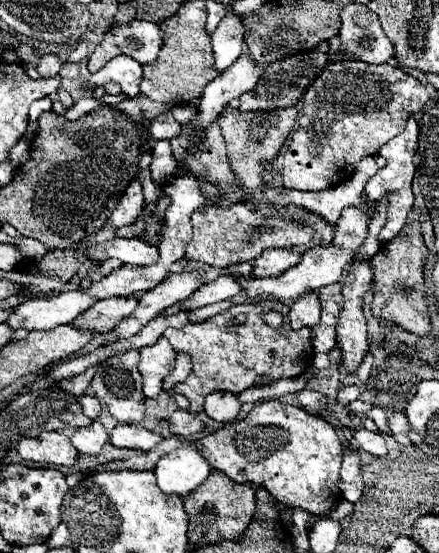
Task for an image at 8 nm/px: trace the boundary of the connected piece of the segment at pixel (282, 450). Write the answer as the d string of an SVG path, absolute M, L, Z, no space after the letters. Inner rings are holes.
M278 400L260 402L248 412L244 420L232 422L198 442L170 436L162 440L154 450L138 458L108 462L88 472L92 474L106 470L152 470L160 456L166 456L186 444L196 446L204 454L212 470L224 472L238 484L252 482L254 486L262 486L276 500L290 508L302 508L310 514L328 516L328 512L336 506L340 498L338 472L342 464L342 448L336 430L328 422L322 422L322 418L314 418L298 406L290 406Z

